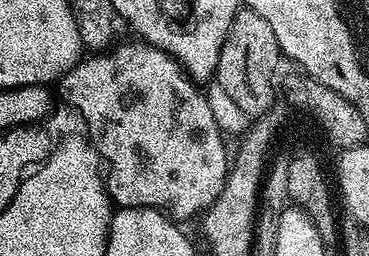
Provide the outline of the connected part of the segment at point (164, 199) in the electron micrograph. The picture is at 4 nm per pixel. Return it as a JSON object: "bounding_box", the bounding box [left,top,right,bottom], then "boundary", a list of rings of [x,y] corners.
{"bounding_box":[61,42,228,222],"boundary":[[[137,42],[138,44],[122,43],[115,43],[109,50],[90,54],[79,60],[78,65],[72,70],[68,70],[68,74],[64,74],[61,78],[62,96],[74,107],[71,109],[86,123],[85,135],[94,145],[94,151],[97,152],[99,161],[104,165],[105,186],[113,203],[118,208],[156,208],[178,222],[183,222],[182,220],[188,219],[189,216],[201,217],[216,202],[217,196],[225,186],[228,171],[228,152],[226,156],[226,144],[224,142],[226,140],[223,132],[217,128],[216,121],[212,116],[207,93],[195,81],[191,80],[185,68],[164,50],[145,42]]]}

